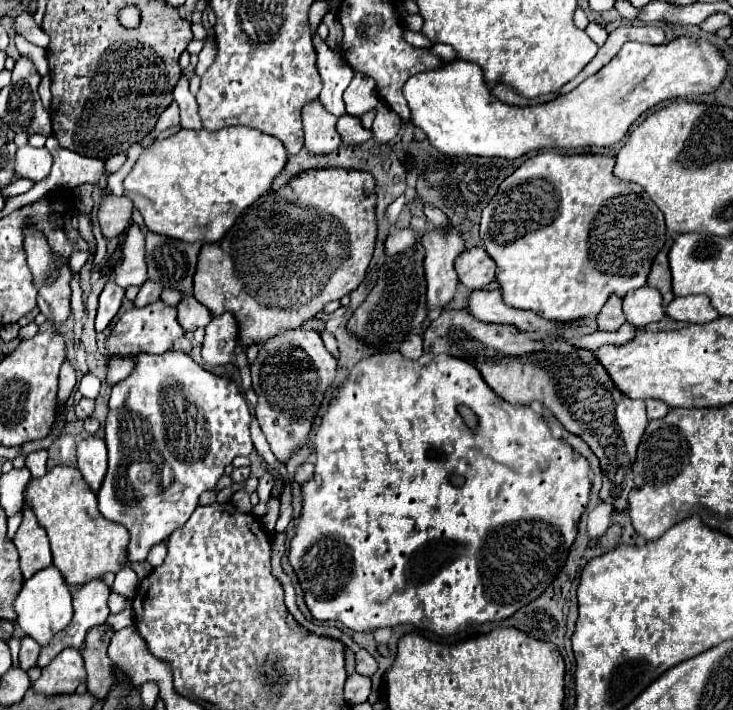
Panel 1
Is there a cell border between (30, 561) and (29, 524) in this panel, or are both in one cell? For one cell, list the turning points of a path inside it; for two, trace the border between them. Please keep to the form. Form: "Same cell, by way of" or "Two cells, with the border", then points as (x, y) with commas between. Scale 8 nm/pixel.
Same cell, by way of (28, 542)

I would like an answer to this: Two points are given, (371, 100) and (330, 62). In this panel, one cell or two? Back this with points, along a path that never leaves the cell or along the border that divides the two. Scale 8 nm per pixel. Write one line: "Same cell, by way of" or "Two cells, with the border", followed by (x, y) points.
Two cells, with the border (346, 113), (343, 95), (345, 89), (349, 86), (350, 80), (353, 78), (354, 72)

